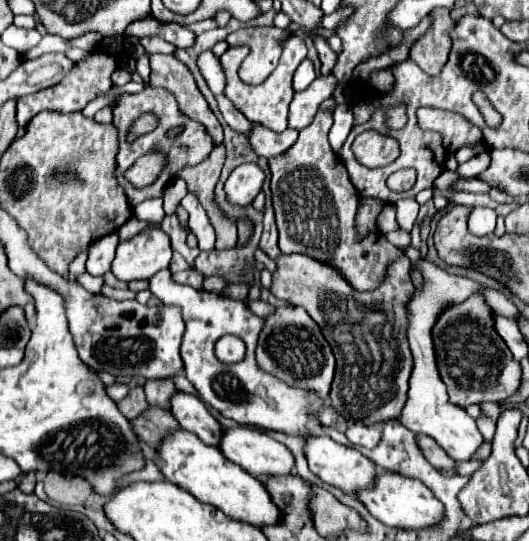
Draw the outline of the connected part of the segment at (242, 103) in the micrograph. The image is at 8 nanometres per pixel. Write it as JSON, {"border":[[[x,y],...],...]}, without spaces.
{"border":[[[290,35],[288,41],[284,43],[284,49],[282,49],[282,57],[280,57],[280,63],[278,67],[274,69],[274,73],[262,83],[262,85],[246,85],[242,83],[242,79],[238,77],[238,69],[242,65],[242,61],[246,59],[248,55],[248,47],[230,47],[222,57],[220,57],[220,63],[226,71],[226,79],[228,79],[228,85],[226,85],[226,97],[234,103],[234,107],[246,115],[246,119],[254,121],[254,123],[262,123],[264,127],[272,129],[272,131],[284,131],[288,127],[288,105],[292,101],[292,75],[294,71],[298,69],[298,65],[302,63],[302,59],[306,59],[306,45],[304,45],[304,39],[298,37],[298,35]]]}

